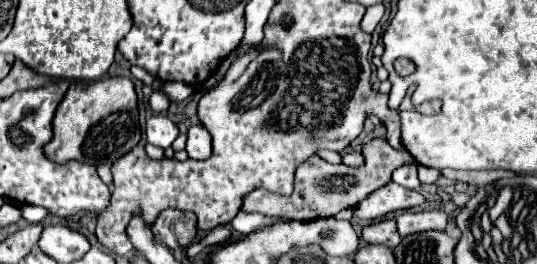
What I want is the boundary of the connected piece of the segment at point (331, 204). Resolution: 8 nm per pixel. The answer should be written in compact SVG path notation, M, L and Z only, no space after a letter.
M372 139L362 149L364 155L364 167L354 169L348 165L330 165L320 157L310 157L304 161L296 173L294 173L294 191L290 197L268 193L266 189L252 191L244 203L242 211L246 213L262 213L272 217L288 217L298 221L310 221L310 219L322 219L322 217L334 217L338 211L358 205L362 199L366 199L372 191L380 189L384 183L390 181L390 175L394 169L408 165L408 151L406 149L392 149L388 141L384 139Z

